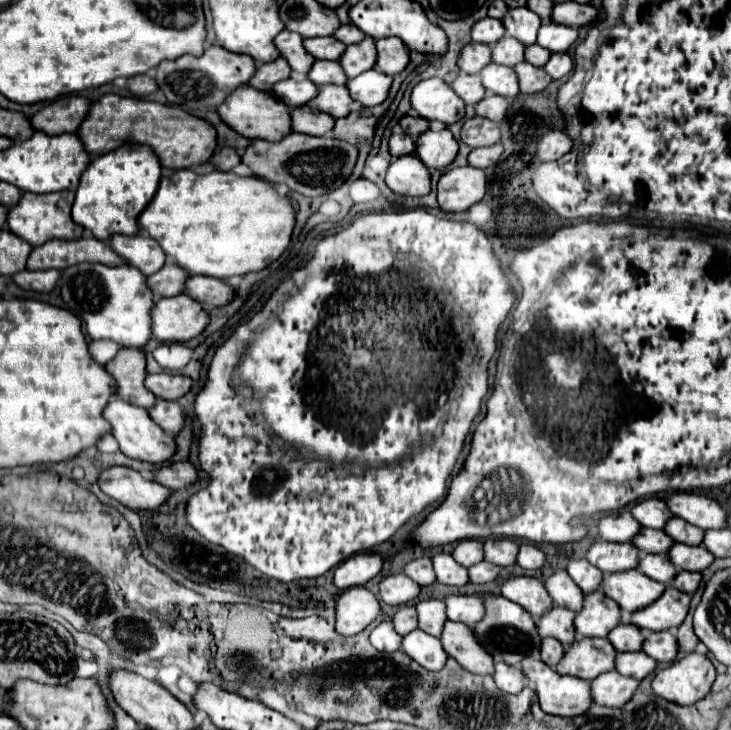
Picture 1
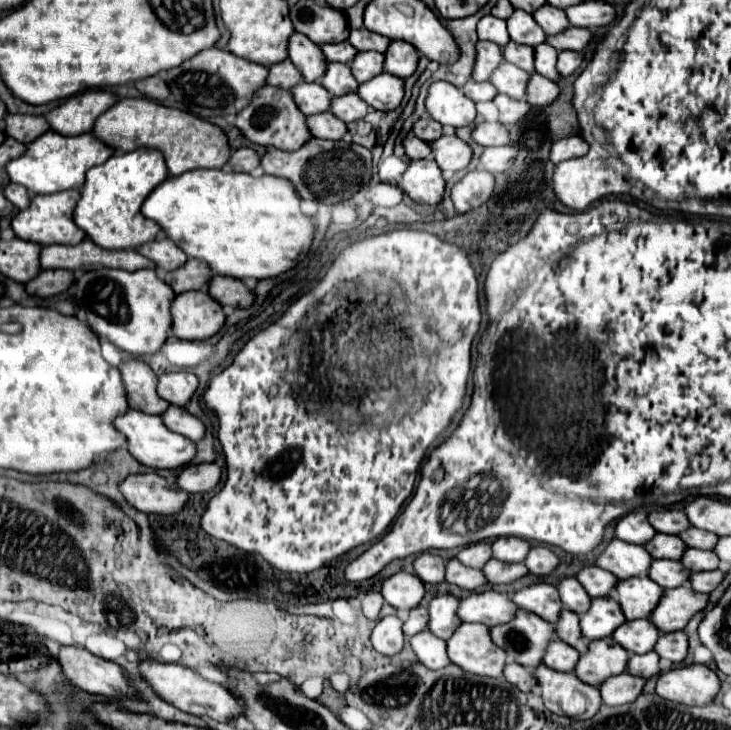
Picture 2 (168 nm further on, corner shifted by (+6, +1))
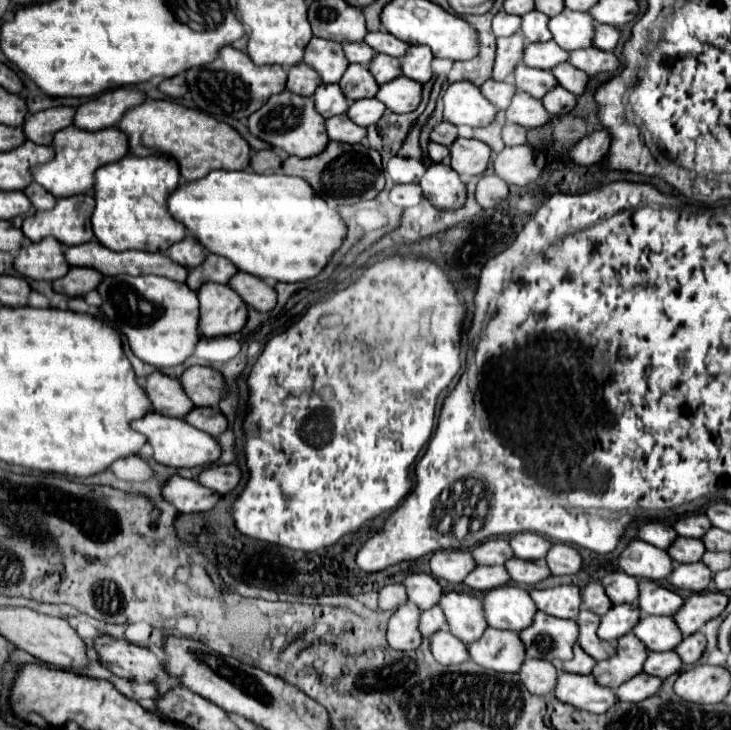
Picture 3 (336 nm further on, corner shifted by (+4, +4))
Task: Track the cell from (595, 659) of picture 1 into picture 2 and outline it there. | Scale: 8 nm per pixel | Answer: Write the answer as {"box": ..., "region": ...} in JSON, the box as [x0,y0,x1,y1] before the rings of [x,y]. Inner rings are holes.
{"box":[574,637,626,685],"region":[[[610,637],[598,639],[588,645],[588,653],[580,655],[574,675],[588,685],[598,685],[602,679],[626,671],[626,659],[626,649],[618,647]]]}

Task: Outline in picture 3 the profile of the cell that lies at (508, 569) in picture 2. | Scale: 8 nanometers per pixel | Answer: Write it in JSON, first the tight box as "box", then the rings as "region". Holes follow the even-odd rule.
{"box":[506,558,550,584],"region":[[[512,558],[506,564],[506,570],[512,576],[512,582],[516,584],[538,584],[550,576],[550,568],[544,560],[522,560],[522,558]]]}

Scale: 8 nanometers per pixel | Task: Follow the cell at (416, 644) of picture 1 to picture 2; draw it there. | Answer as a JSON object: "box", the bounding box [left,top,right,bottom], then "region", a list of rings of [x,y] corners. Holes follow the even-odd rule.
{"box":[408,629,450,669],"region":[[[428,629],[410,637],[408,643],[412,645],[412,651],[416,653],[418,661],[428,669],[442,669],[450,663],[446,655],[446,643],[432,635]]]}

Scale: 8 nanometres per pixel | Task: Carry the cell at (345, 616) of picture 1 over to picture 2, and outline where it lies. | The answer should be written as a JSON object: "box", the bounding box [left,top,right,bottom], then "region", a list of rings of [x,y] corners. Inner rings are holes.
{"box":[360,591,384,621],"region":[[[370,591],[370,593],[366,593],[366,595],[362,597],[360,603],[362,603],[362,613],[364,613],[368,619],[376,621],[376,619],[378,619],[378,613],[380,613],[380,609],[382,609],[382,605],[384,605],[384,599],[382,599],[380,593]]]}

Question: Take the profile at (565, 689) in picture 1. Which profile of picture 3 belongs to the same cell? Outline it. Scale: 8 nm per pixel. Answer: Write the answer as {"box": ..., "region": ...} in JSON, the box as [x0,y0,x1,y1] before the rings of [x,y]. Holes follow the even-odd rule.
{"box":[554,672,618,714],"region":[[[560,672],[554,692],[558,700],[574,708],[588,710],[592,714],[604,714],[608,708],[612,708],[618,702],[614,690],[600,686],[590,674],[582,676],[582,674]]]}

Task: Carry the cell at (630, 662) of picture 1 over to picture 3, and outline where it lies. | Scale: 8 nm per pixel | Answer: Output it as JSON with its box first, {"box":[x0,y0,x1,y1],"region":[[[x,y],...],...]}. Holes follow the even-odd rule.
{"box":[644,652,684,678],"region":[[[650,652],[648,660],[644,664],[644,672],[660,678],[668,678],[672,674],[678,674],[684,668],[680,656],[676,652]]]}

